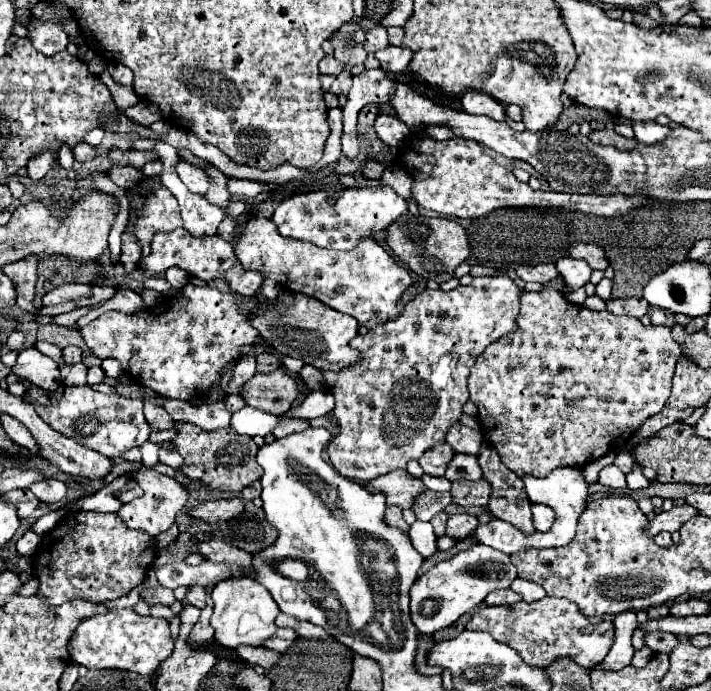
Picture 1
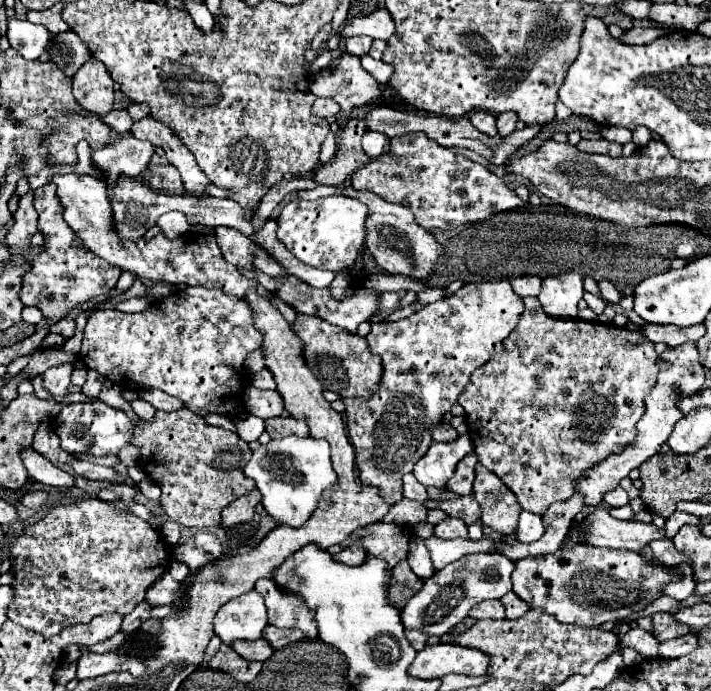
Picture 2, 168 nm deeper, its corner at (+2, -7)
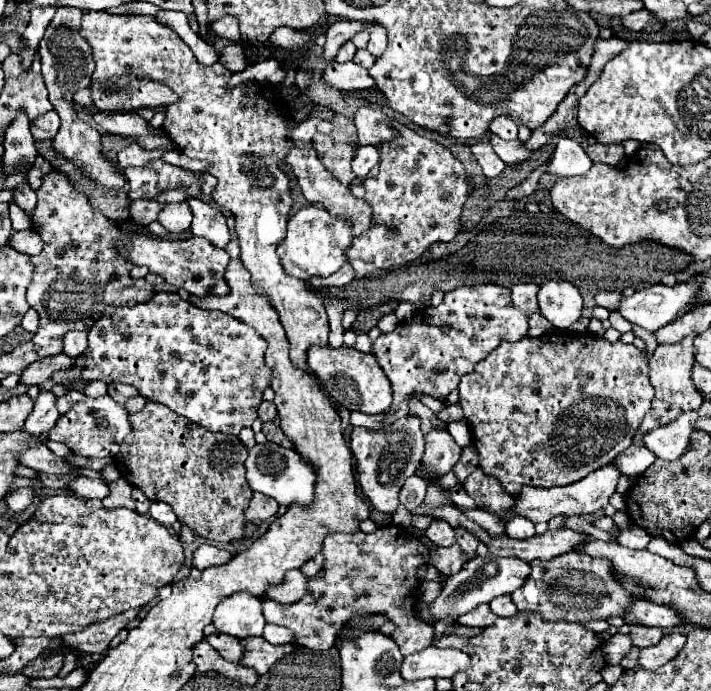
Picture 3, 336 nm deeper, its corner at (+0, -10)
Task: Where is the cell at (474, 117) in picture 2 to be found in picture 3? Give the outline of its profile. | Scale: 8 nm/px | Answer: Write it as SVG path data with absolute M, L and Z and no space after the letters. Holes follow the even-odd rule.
M491 136L489 144L493 146L493 150L497 152L499 158L503 158L505 164L515 164L515 162L523 162L531 156L531 152L519 142L519 140L503 140L499 136Z

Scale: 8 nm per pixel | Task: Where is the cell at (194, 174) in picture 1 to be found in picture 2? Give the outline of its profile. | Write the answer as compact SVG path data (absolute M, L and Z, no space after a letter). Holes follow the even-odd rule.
M149 165L143 173L139 173L143 181L149 183L153 189L165 189L165 191L177 191L183 187L181 175L173 165Z

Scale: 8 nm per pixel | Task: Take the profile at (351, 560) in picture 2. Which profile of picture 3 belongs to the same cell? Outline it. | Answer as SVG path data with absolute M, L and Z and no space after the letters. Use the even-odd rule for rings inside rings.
M291 570L287 572L287 578L279 586L273 586L271 590L267 590L267 596L273 596L277 602L291 604L303 598L303 594L307 592L307 582L309 582L309 576L305 576L301 570Z

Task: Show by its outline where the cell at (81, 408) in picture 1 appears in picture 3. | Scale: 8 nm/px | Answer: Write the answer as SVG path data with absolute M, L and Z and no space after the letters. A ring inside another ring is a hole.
M99 396L77 402L67 414L63 414L57 420L53 430L49 432L49 438L63 442L79 456L105 458L109 454L115 456L119 452L119 446L127 434L129 434L129 412L123 406L119 406L111 396Z

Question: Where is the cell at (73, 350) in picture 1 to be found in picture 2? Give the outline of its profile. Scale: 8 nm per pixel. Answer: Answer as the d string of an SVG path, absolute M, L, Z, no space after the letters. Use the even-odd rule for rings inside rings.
M59 365L59 367L51 367L49 371L45 371L41 377L45 379L45 389L53 395L67 395L67 387L69 387L69 377L71 377L73 367L71 365Z

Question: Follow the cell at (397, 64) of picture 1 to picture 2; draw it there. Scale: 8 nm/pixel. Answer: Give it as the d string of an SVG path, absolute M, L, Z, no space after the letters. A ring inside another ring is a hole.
M369 55L361 57L361 67L365 67L365 71L369 71L369 75L373 75L373 79L377 79L377 83L381 85L385 85L393 73L393 65L369 59Z

